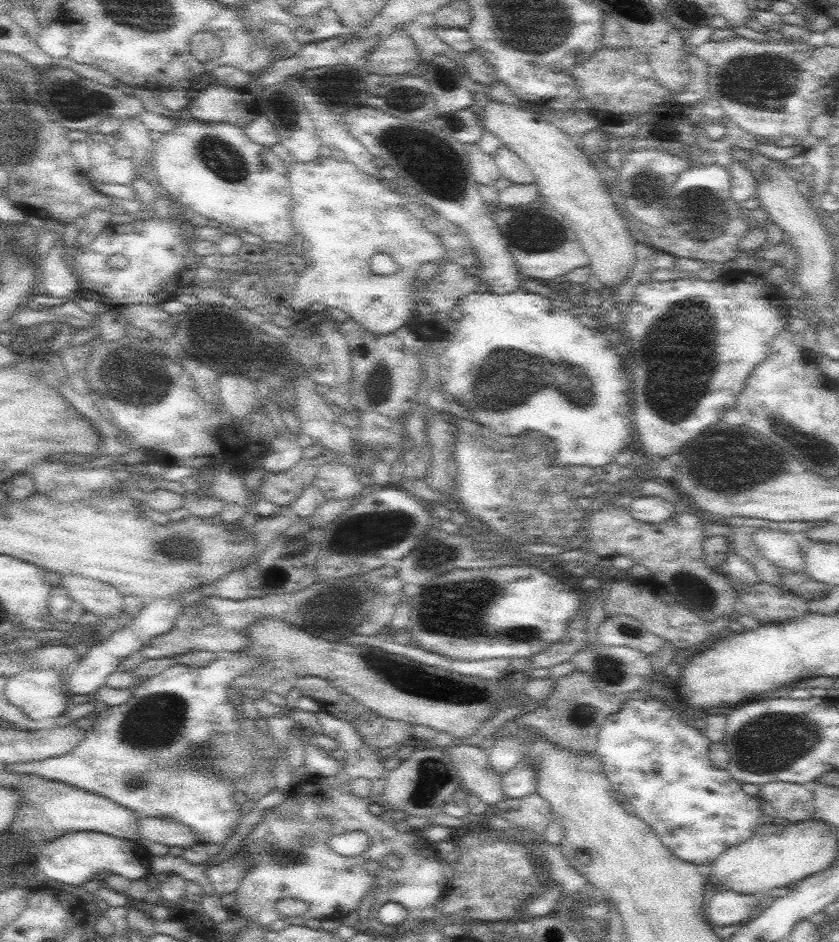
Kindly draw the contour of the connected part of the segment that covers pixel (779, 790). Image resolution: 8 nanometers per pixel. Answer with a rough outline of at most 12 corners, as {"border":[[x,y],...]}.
{"border":[[814,781],[766,783],[760,797],[786,823],[814,816]]}

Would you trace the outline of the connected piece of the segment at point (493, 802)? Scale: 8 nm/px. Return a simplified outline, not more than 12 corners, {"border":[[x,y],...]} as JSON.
{"border":[[460,744],[447,751],[462,786],[488,807],[501,807],[504,774],[489,750]]}

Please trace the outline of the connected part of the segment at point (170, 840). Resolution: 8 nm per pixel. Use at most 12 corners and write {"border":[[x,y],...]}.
{"border":[[138,817],[141,838],[183,849],[197,834],[172,819]]}

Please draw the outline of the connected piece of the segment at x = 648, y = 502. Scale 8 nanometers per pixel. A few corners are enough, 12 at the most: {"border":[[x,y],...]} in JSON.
{"border":[[664,498],[634,499],[628,507],[633,518],[657,524],[681,508]]}

